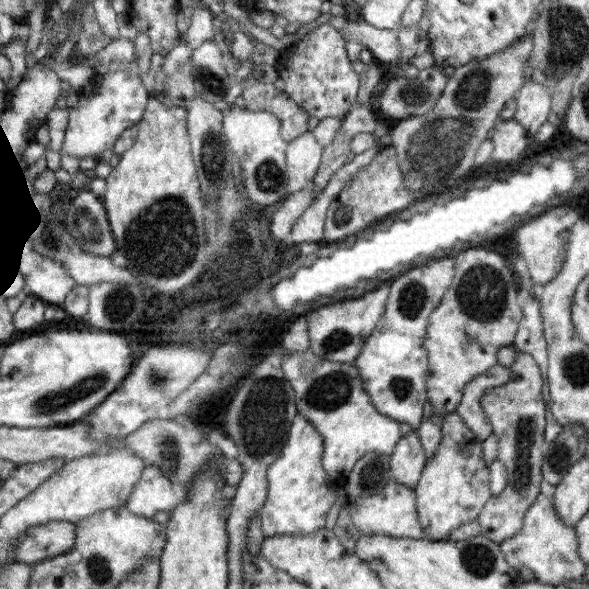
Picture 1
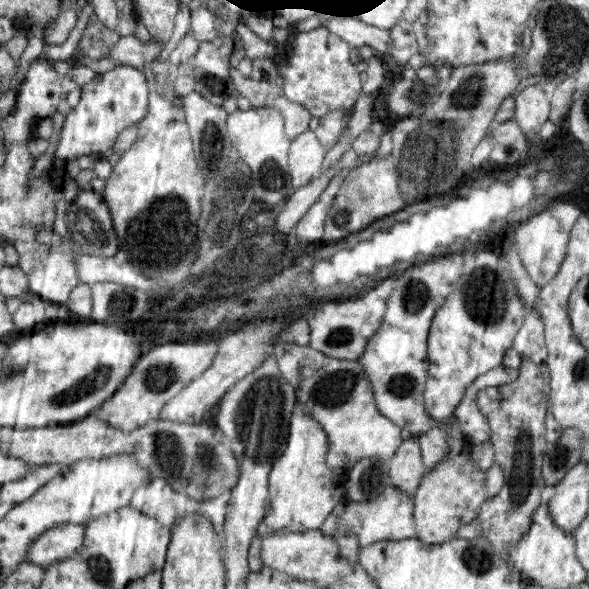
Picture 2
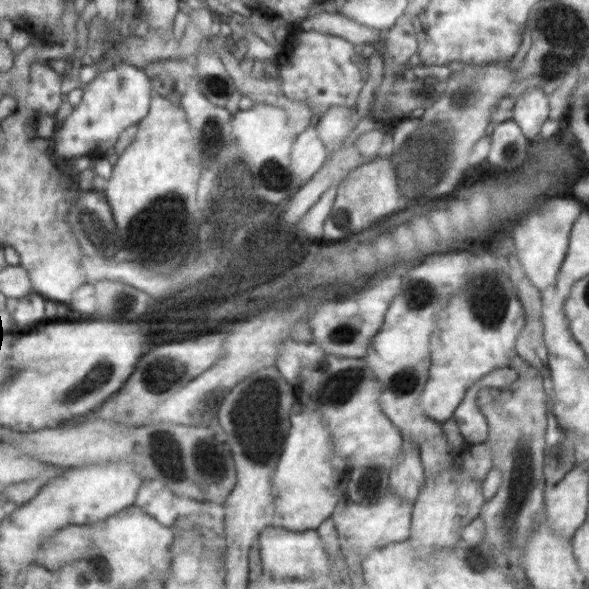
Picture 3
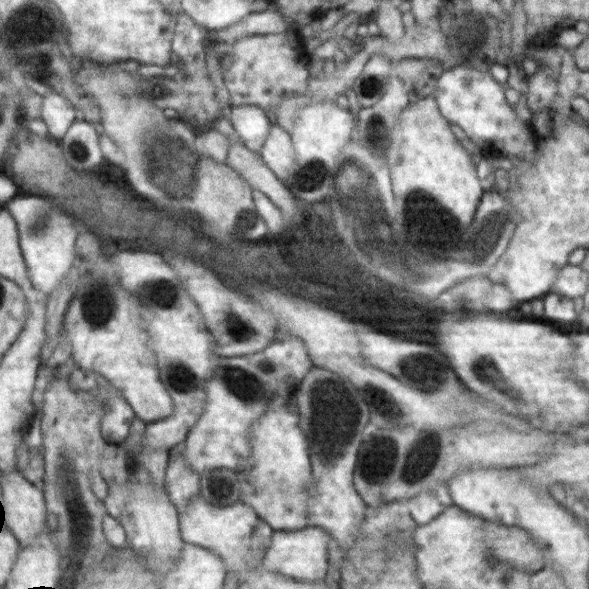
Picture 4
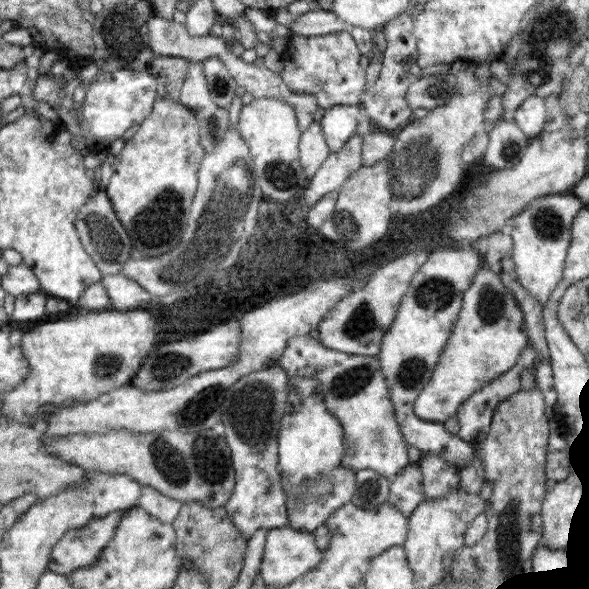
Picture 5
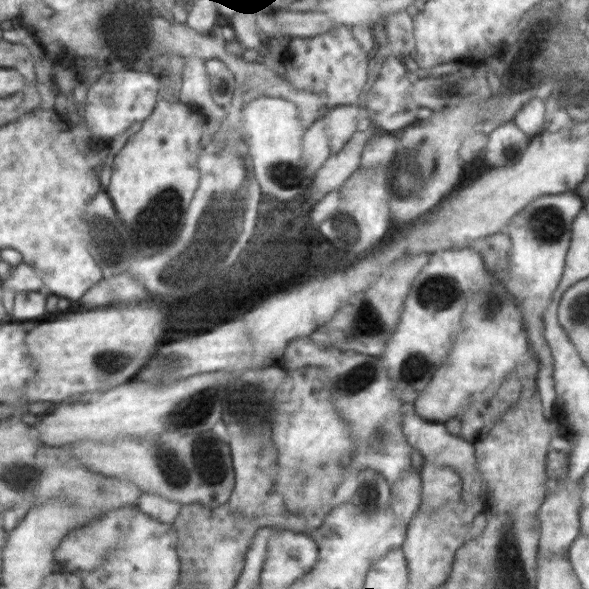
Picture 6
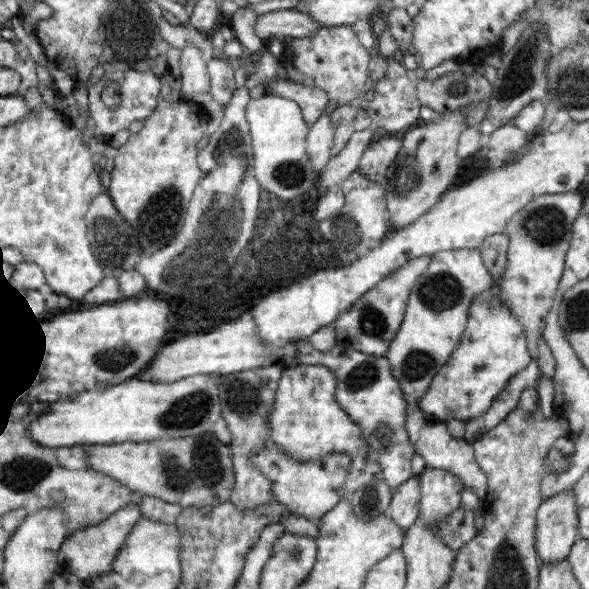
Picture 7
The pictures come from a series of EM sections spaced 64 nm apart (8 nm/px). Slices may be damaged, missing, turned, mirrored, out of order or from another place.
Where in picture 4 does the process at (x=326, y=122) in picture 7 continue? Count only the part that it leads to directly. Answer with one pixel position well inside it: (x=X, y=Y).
(x=277, y=151)

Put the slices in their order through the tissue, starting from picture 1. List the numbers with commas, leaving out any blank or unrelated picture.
1, 2, 3, 4, 5, 6, 7

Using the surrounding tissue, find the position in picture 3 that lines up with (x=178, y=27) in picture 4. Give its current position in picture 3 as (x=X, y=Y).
(x=410, y=27)

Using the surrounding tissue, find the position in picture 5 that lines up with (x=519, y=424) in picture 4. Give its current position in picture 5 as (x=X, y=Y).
(x=69, y=424)

